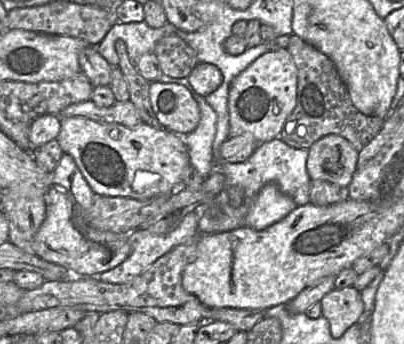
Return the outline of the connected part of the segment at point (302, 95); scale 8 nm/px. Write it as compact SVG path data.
M292 34L287 49L298 70L297 99L279 138L290 147L309 149L322 137L336 134L348 140L359 153L379 133L385 119L364 115L353 105L335 64L314 46Z

